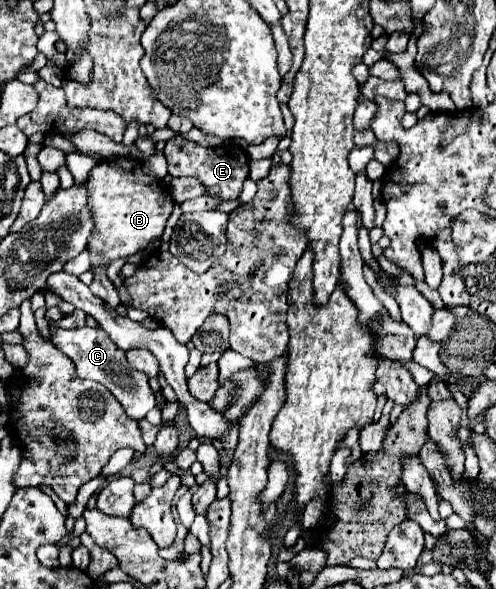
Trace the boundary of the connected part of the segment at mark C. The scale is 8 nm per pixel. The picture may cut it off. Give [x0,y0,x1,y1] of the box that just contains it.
[49,326,155,420]

